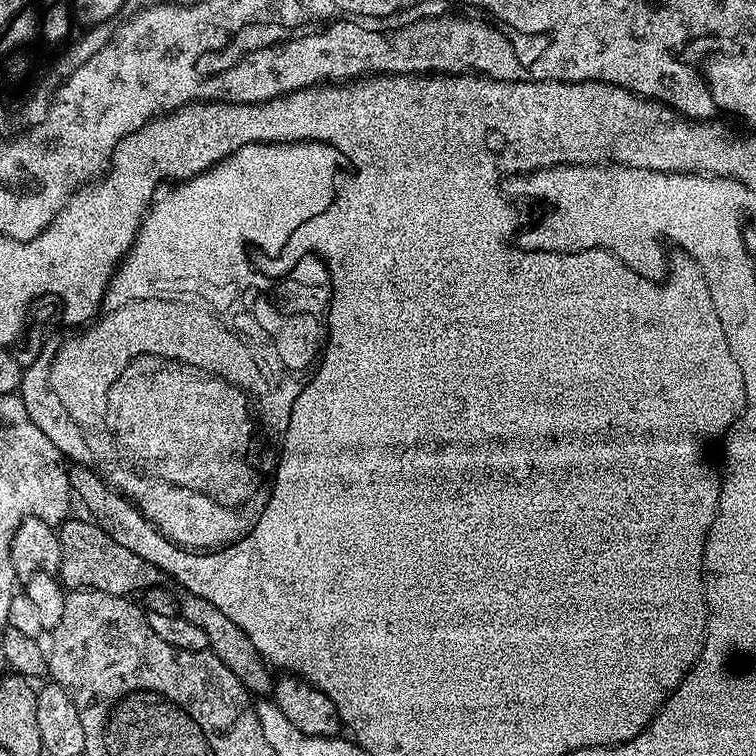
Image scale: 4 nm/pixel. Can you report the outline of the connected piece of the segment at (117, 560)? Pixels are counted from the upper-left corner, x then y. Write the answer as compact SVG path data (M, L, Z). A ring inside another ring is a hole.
M69 518L58 528L62 550L58 579L65 589L91 590L131 597L161 583L162 573L158 566L146 562L146 558L138 558L134 550L126 550L126 546L114 542L112 535L99 524L88 518L83 519Z

